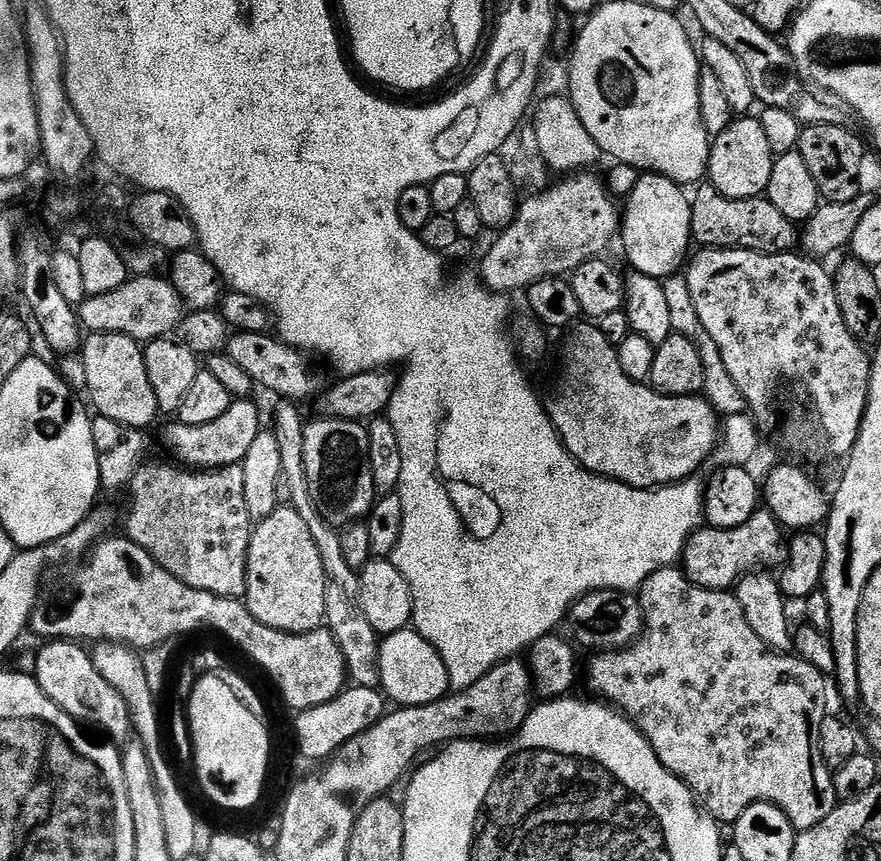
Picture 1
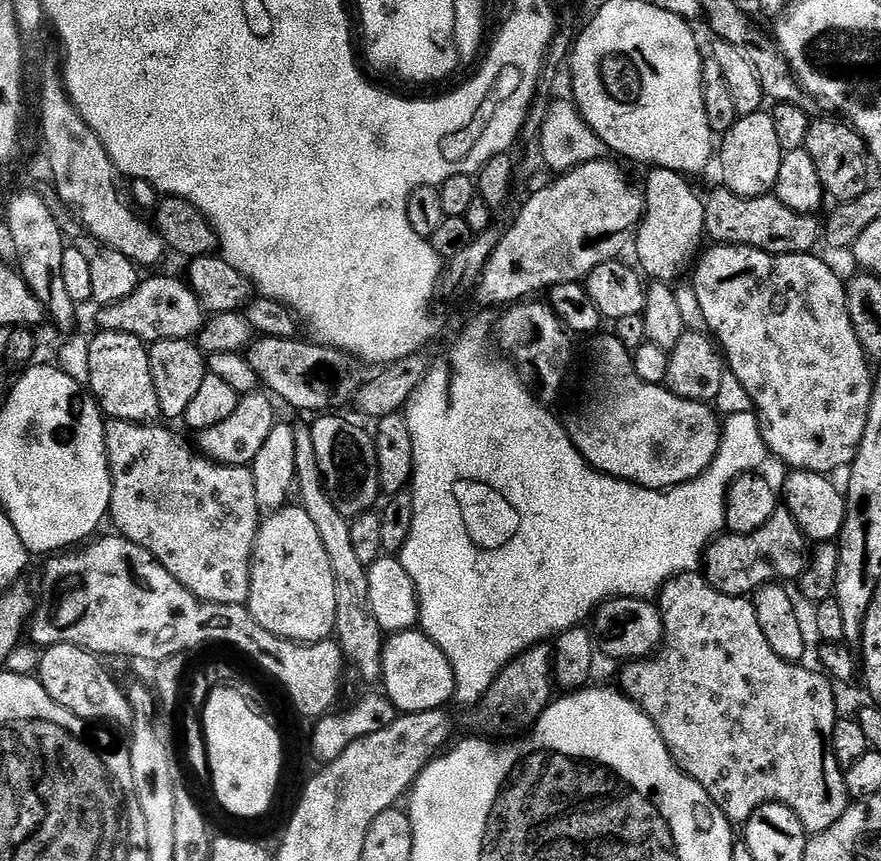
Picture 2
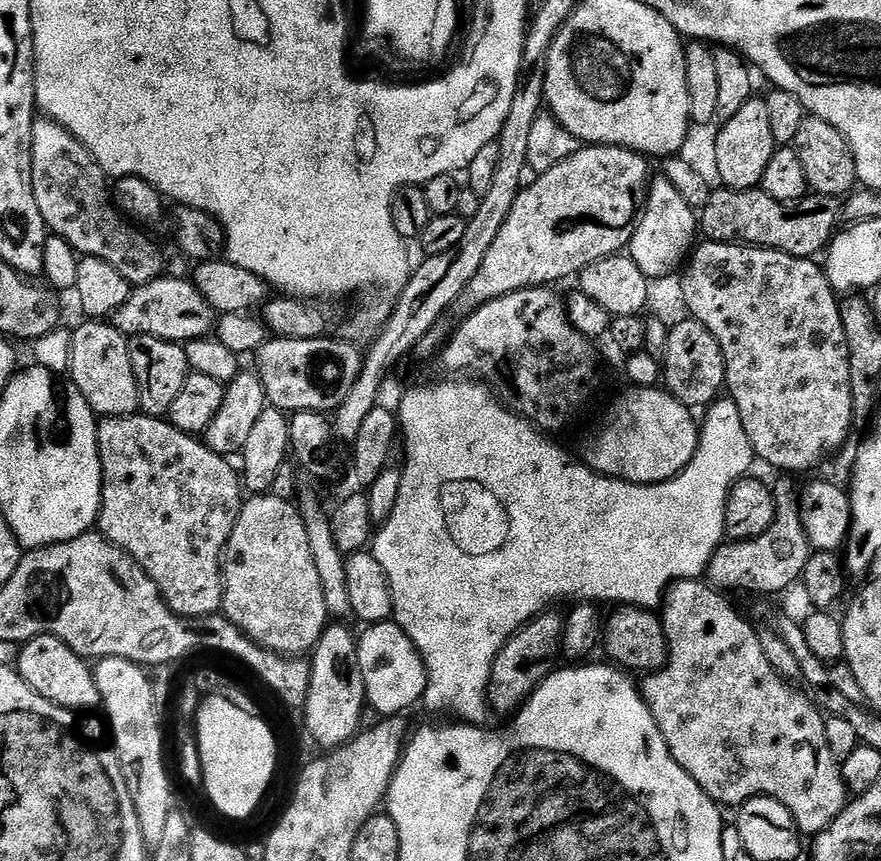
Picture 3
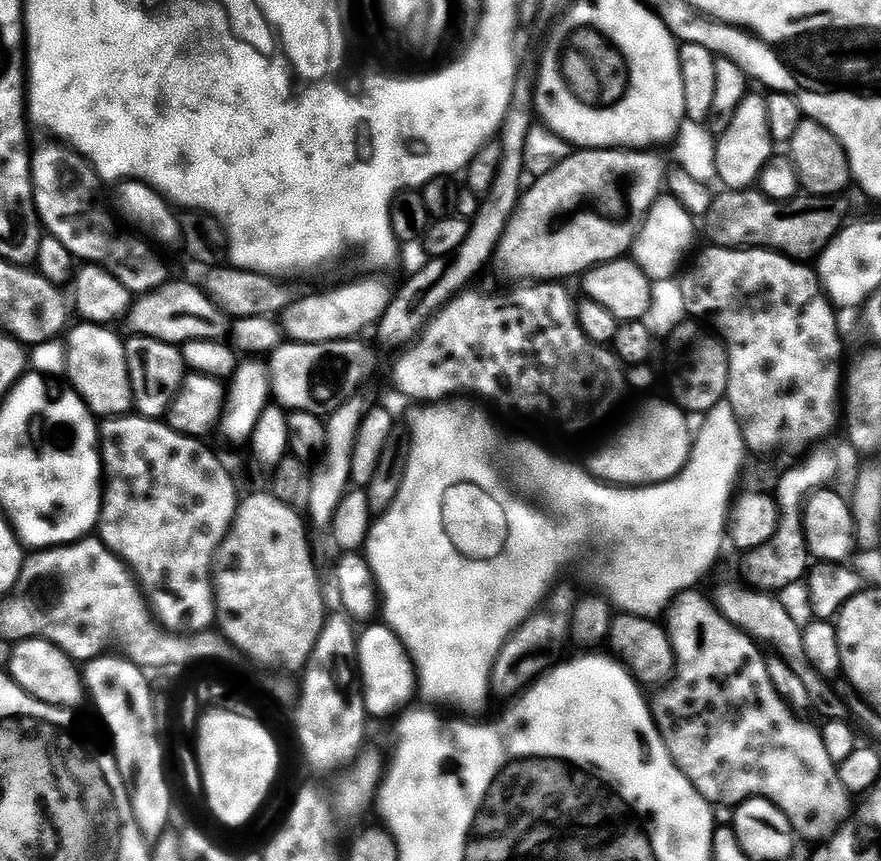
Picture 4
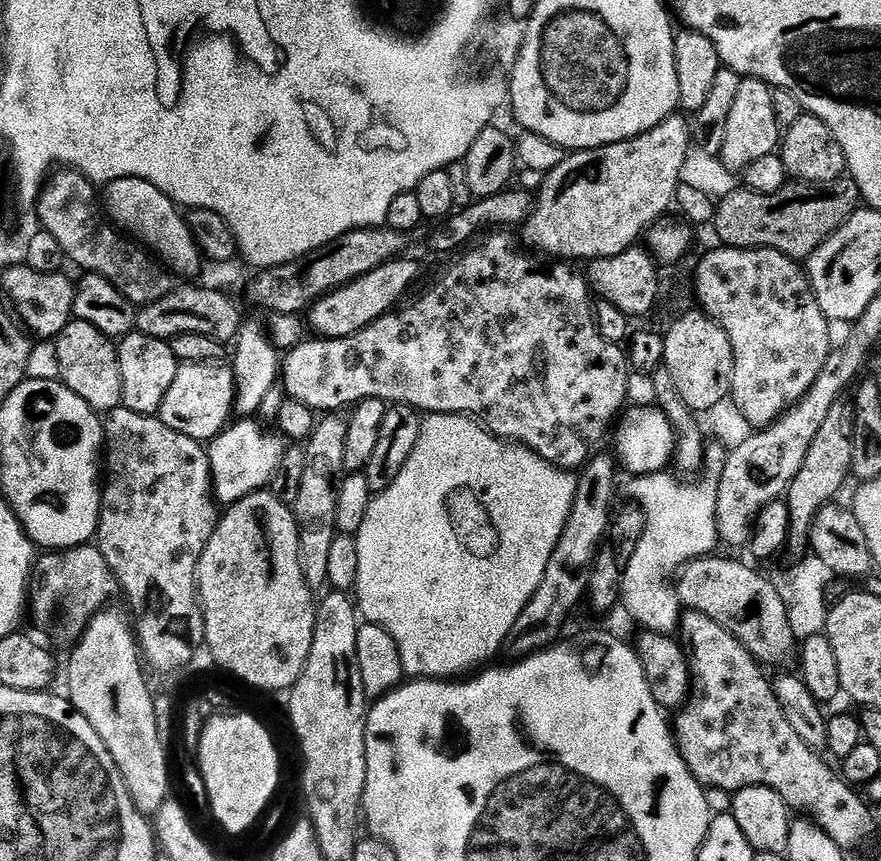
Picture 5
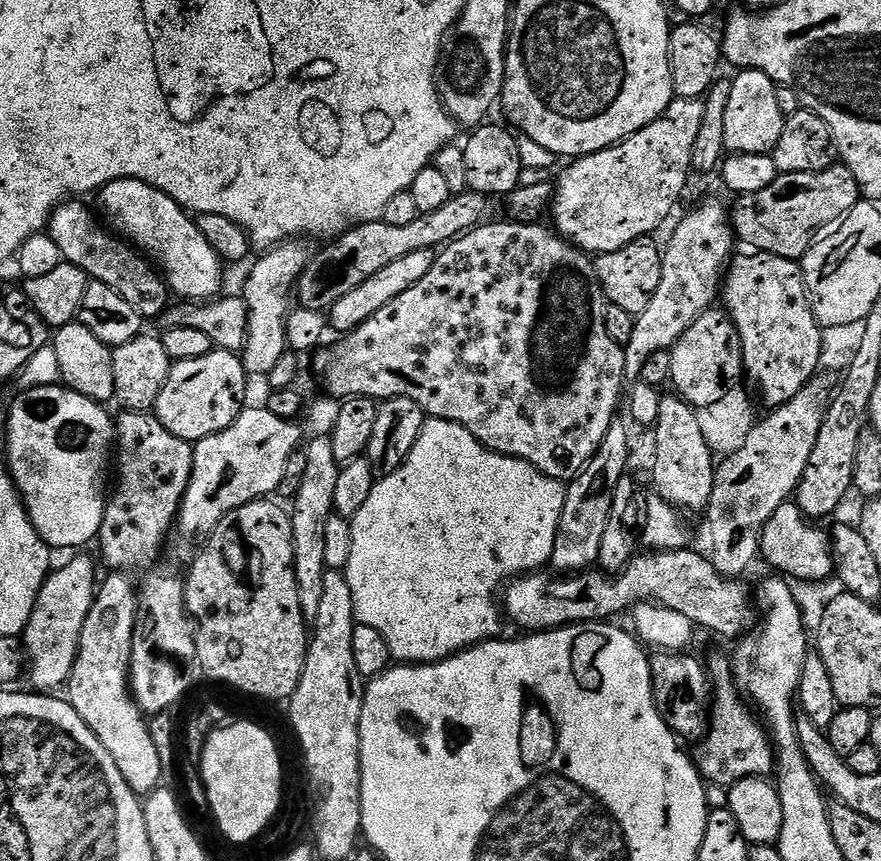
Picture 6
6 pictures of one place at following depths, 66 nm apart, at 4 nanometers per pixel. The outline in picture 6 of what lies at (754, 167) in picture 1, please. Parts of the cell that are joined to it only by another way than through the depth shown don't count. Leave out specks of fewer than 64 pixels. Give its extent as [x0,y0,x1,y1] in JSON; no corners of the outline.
[725,68,786,156]

